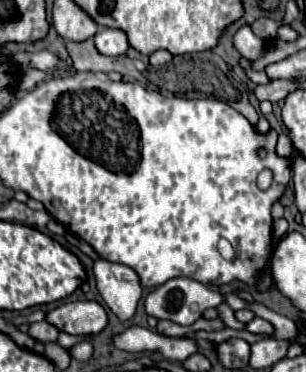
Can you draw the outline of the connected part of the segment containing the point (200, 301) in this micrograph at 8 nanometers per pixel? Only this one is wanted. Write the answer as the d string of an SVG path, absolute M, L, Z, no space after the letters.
M174 277L156 287L146 297L146 313L156 319L168 319L178 325L192 325L210 307L218 307L222 295L196 279Z

